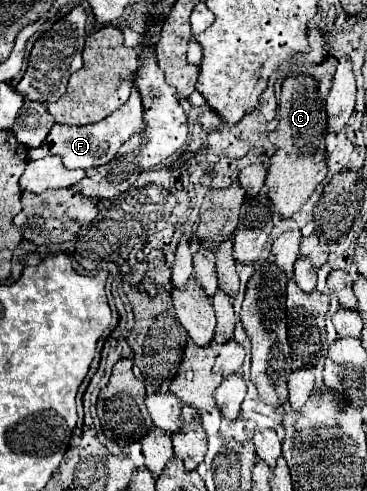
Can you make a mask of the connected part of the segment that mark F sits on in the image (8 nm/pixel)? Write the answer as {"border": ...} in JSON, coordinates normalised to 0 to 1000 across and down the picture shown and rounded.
{"border":[[[360,175],[360,187],[354,187],[354,200],[349,208],[322,220],[311,232],[300,232],[294,240],[272,244],[272,248],[256,248],[256,253],[229,253],[229,257],[185,257],[185,253],[147,253],[131,281],[120,285],[120,293],[109,301],[82,301],[76,305],[76,318],[87,326],[104,326],[104,322],[120,322],[120,318],[136,318],[136,314],[153,314],[169,322],[174,338],[191,342],[191,346],[207,346],[207,342],[251,342],[251,338],[272,338],[272,334],[294,334],[322,301],[349,289],[365,273],[381,273],[392,265],[392,220],[387,220],[387,200],[381,200],[381,187],[371,175]]]}

